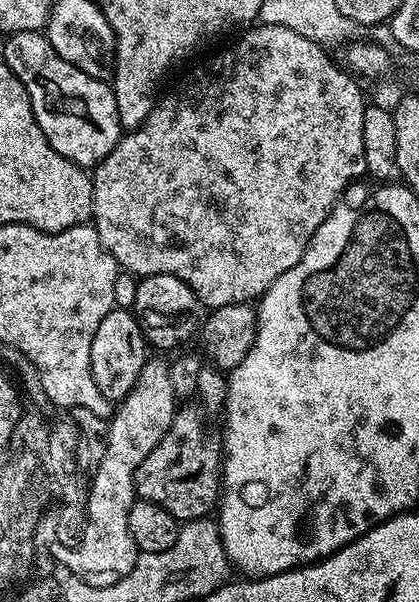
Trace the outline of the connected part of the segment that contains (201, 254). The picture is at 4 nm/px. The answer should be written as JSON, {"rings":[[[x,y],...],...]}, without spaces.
{"rings":[[[257,23],[246,28],[241,35],[230,49],[215,54],[213,61],[205,61],[198,69],[191,70],[178,89],[171,90],[166,97],[164,94],[153,106],[151,115],[147,115],[144,123],[137,129],[128,130],[91,173],[91,221],[103,247],[117,260],[118,266],[138,279],[151,275],[175,275],[183,279],[183,283],[187,283],[187,287],[195,291],[202,306],[210,310],[253,303],[261,298],[269,290],[271,283],[279,279],[279,275],[291,271],[291,267],[295,267],[295,263],[303,259],[305,248],[309,246],[315,231],[319,231],[319,227],[329,218],[329,212],[342,200],[346,190],[360,178],[357,176],[365,173],[363,115],[367,100],[365,101],[360,87],[356,85],[358,82],[340,64],[337,66],[325,54],[328,52],[322,46],[299,35],[299,31],[291,31],[291,27]]]}

